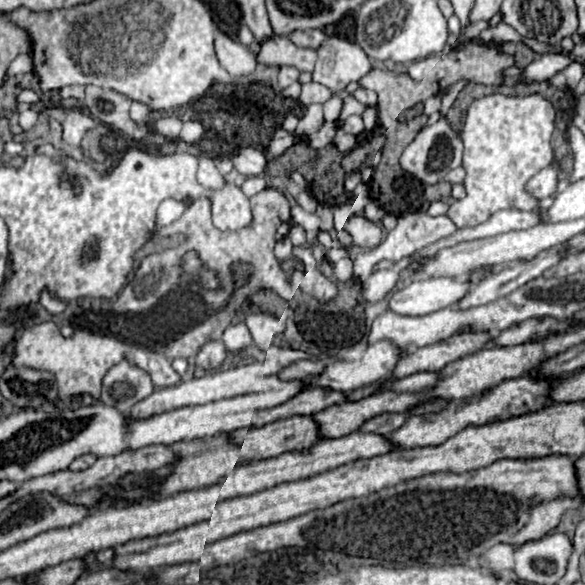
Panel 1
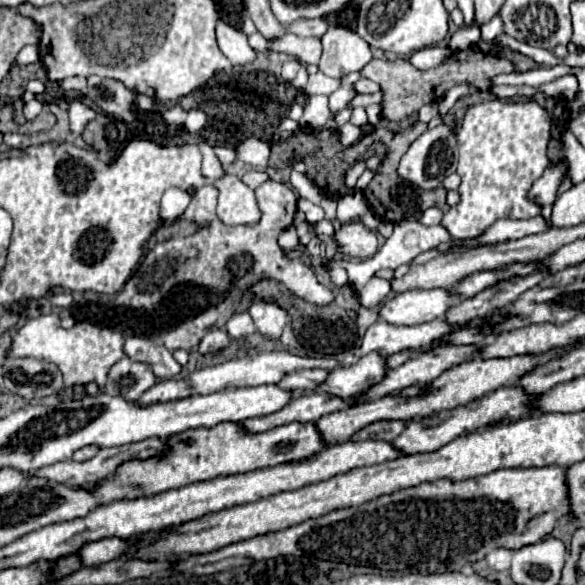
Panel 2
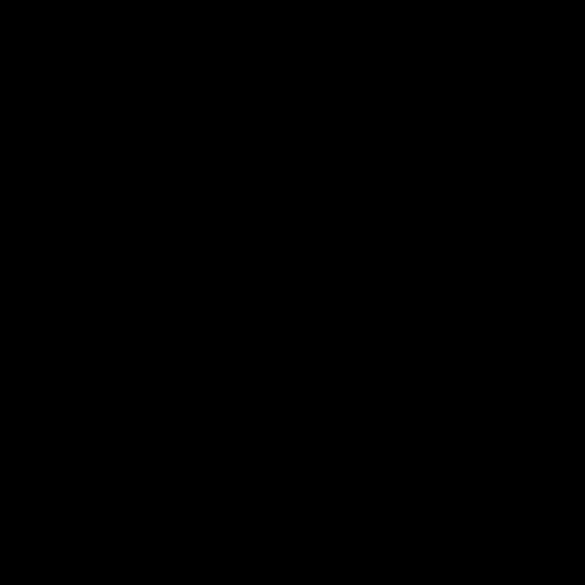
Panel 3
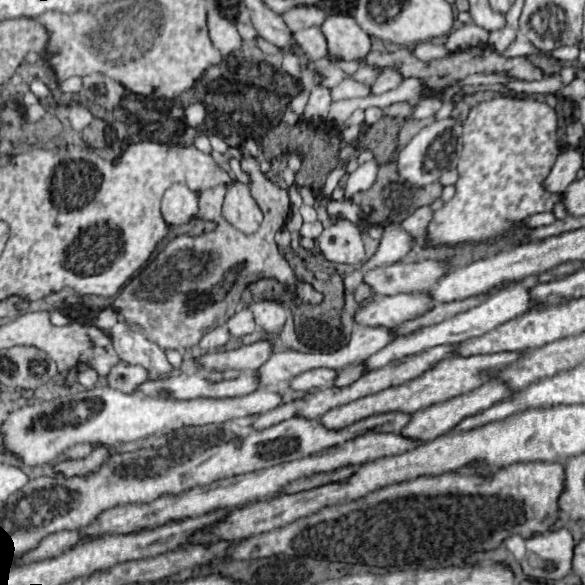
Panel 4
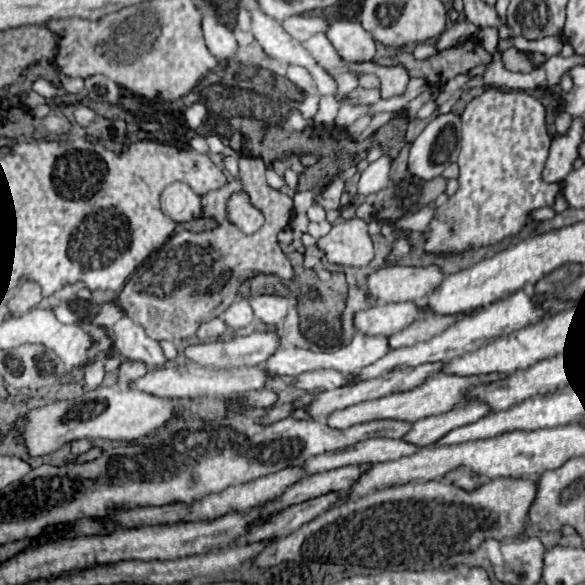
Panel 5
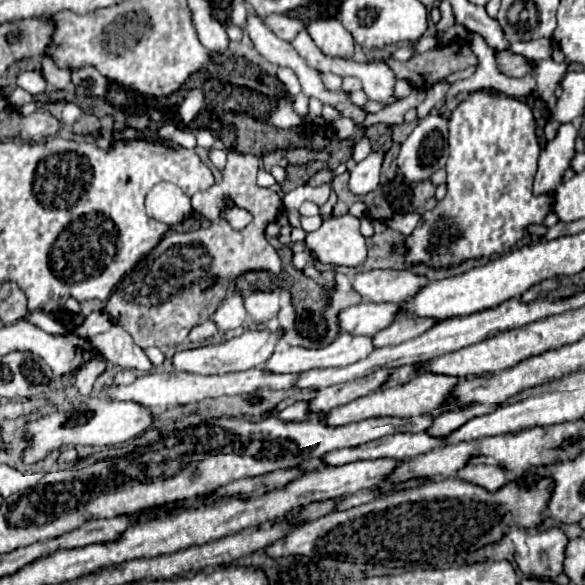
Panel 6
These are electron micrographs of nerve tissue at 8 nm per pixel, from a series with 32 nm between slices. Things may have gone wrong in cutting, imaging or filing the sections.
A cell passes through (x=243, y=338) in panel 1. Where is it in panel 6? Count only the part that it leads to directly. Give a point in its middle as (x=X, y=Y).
(x=232, y=314)

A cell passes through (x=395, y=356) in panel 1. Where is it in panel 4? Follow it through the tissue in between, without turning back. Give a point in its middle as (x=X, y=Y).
(x=347, y=375)

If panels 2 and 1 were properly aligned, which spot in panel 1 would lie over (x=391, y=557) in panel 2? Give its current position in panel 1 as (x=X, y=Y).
(x=395, y=549)

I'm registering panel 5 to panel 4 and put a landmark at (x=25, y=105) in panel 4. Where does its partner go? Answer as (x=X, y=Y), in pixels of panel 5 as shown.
(x=29, y=104)

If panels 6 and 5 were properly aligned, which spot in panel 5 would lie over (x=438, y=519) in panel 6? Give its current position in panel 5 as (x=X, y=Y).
(x=415, y=520)

